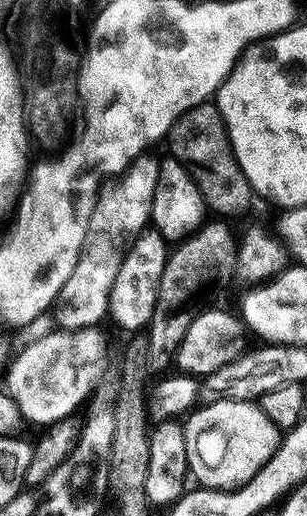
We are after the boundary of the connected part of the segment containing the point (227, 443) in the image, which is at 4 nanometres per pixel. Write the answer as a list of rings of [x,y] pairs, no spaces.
[[[214,399],[211,405],[203,404],[189,414],[188,421],[194,425],[206,425],[189,442],[186,450],[186,464],[198,479],[199,486],[208,489],[229,491],[248,483],[274,458],[280,444],[280,431],[268,415],[264,415],[261,404],[250,399]]]

